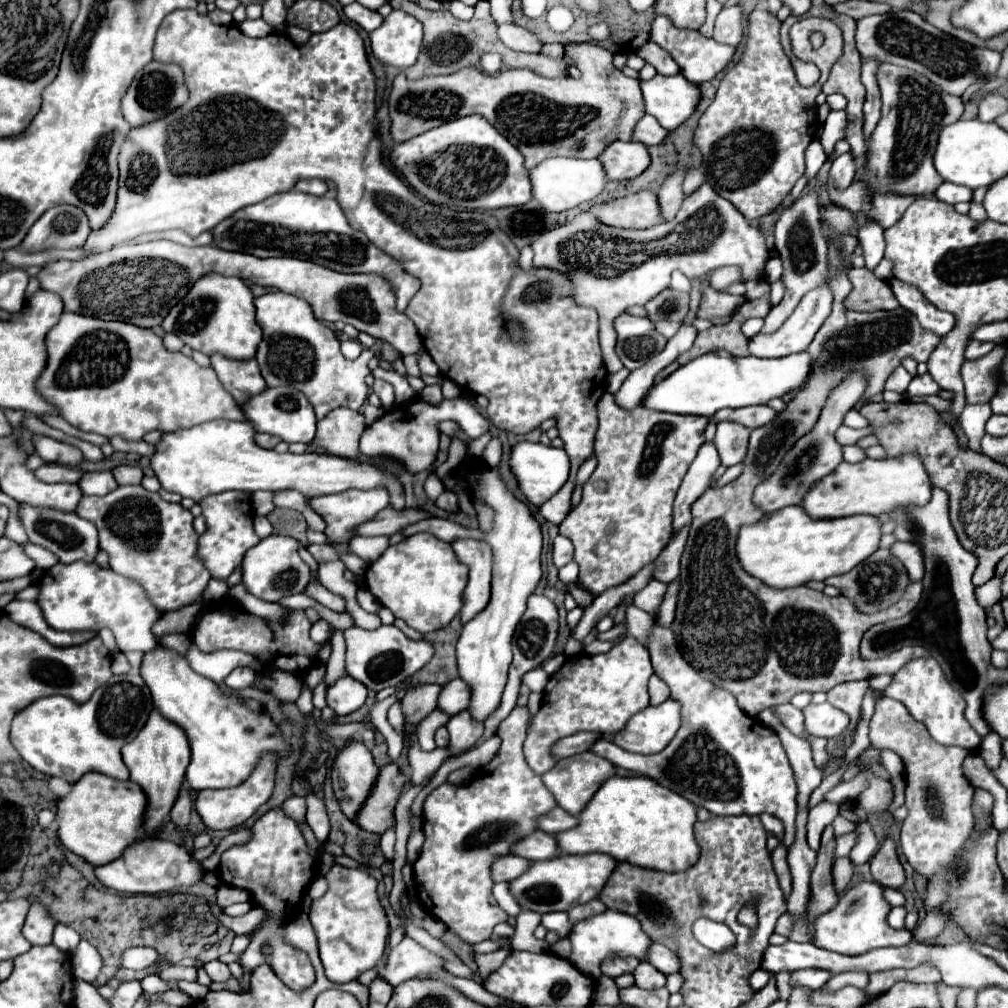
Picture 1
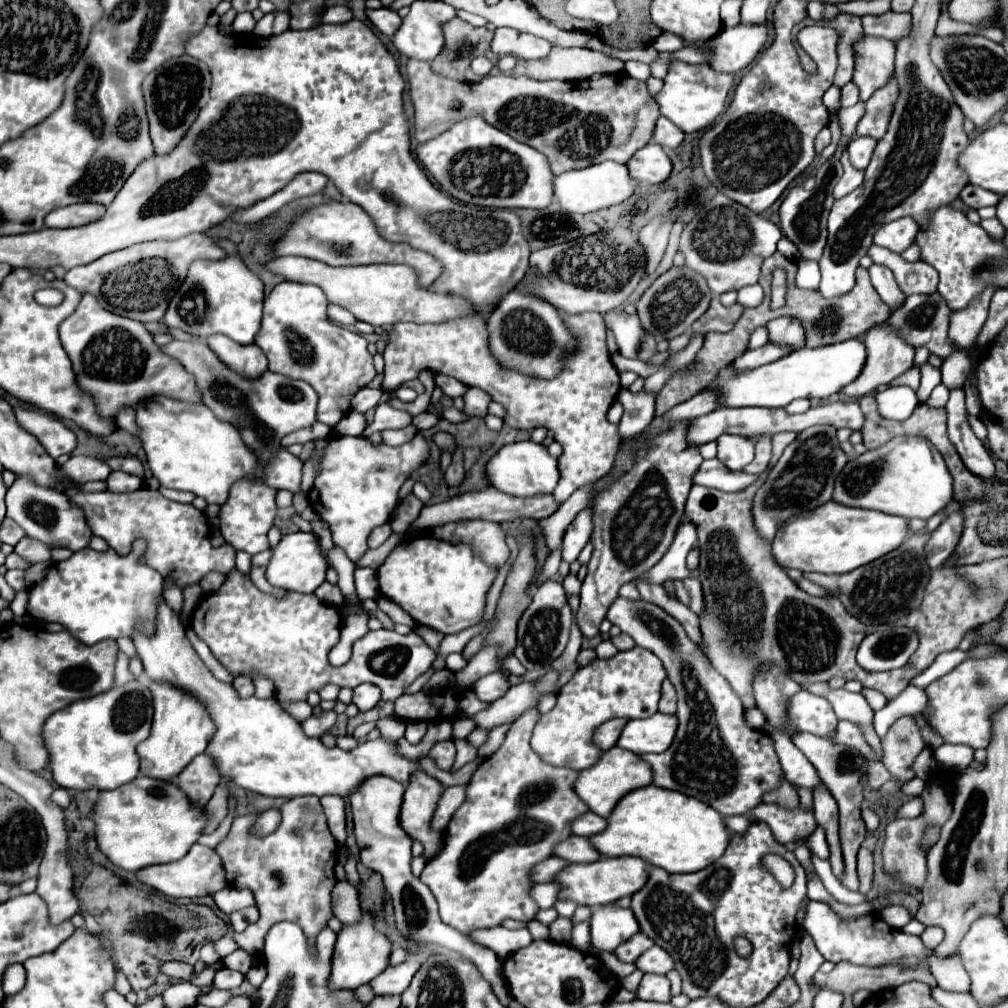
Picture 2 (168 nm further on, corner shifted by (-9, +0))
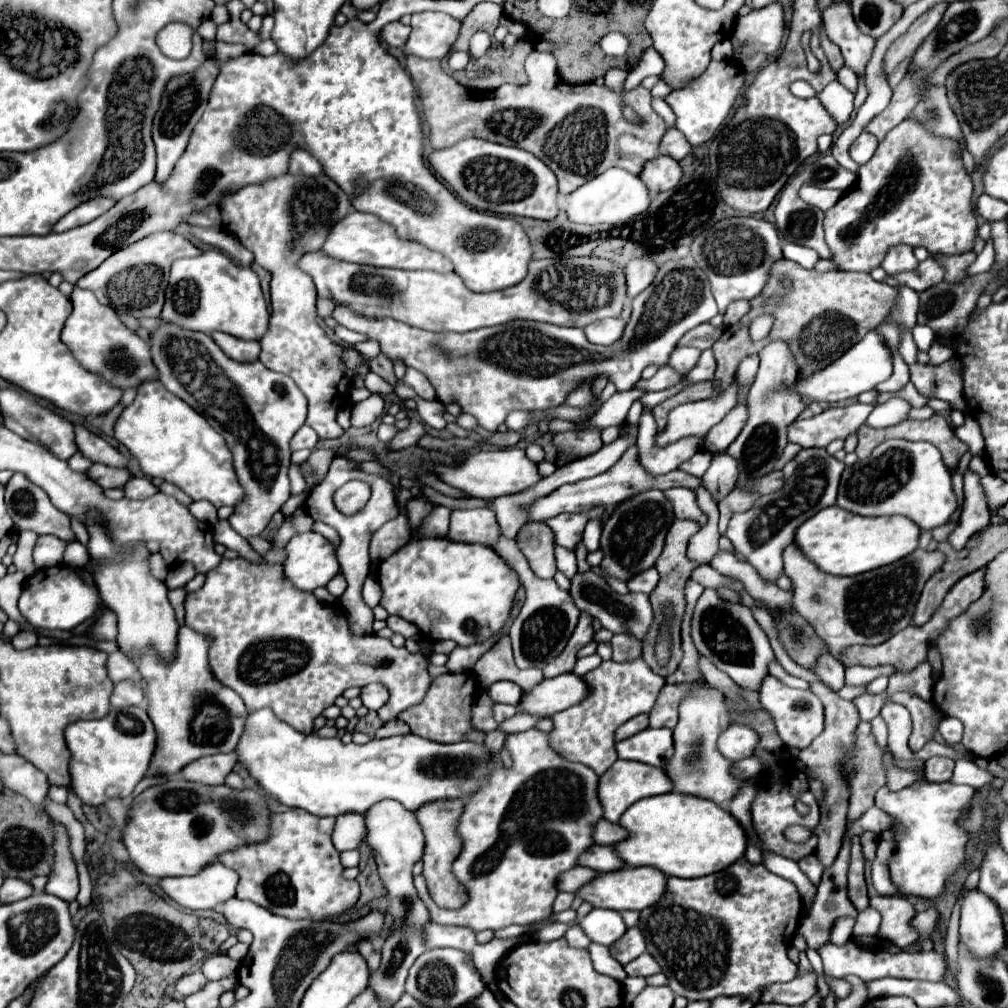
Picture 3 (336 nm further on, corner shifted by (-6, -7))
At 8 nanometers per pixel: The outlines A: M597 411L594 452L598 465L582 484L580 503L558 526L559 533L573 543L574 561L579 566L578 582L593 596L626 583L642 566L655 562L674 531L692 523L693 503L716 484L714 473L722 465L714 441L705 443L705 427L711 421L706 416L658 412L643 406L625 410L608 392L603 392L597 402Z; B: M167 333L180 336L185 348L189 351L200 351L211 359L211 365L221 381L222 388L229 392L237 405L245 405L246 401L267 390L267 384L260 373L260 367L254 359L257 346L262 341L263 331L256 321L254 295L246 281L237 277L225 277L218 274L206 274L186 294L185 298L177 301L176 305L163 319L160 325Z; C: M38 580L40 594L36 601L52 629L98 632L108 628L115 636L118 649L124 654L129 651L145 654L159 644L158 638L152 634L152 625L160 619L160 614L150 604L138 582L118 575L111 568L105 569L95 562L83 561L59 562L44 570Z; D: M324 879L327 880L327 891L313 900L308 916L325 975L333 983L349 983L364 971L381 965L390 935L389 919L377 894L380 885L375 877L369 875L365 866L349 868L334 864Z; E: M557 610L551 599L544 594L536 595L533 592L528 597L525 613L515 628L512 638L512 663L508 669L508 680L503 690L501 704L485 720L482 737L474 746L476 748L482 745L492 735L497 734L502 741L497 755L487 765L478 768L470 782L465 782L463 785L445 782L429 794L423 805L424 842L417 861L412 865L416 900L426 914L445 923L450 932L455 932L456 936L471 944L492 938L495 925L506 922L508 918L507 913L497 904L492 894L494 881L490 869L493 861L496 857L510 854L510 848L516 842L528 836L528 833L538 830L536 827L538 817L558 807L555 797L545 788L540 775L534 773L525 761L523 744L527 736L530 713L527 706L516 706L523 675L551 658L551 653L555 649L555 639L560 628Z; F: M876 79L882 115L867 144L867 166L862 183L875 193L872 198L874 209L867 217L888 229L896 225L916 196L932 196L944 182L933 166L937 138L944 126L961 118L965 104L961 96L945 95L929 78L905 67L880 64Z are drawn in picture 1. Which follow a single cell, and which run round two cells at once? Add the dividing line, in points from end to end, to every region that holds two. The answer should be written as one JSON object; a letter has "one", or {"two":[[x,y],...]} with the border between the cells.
{"A":{"two":[[704,442],[696,450],[696,455],[676,491],[672,504],[674,530]]},"B":{"two":[[209,357],[213,353],[219,353],[233,360],[253,359]]},"C":"one","D":"one","E":{"two":[[515,705],[498,725],[496,733]]},"F":{"two":[[874,192],[878,189],[913,194],[915,196]]}}

